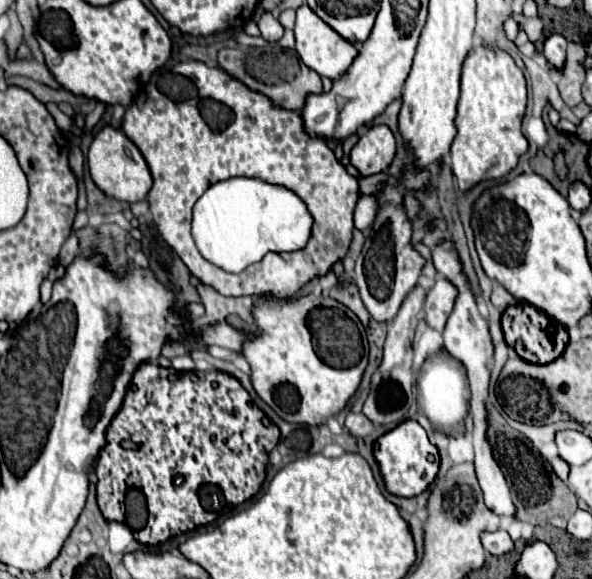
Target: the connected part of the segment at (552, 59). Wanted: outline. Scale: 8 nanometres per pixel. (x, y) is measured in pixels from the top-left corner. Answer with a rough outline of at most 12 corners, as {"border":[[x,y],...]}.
{"border":[[561,35],[545,39],[545,59],[561,69],[567,41]]}

